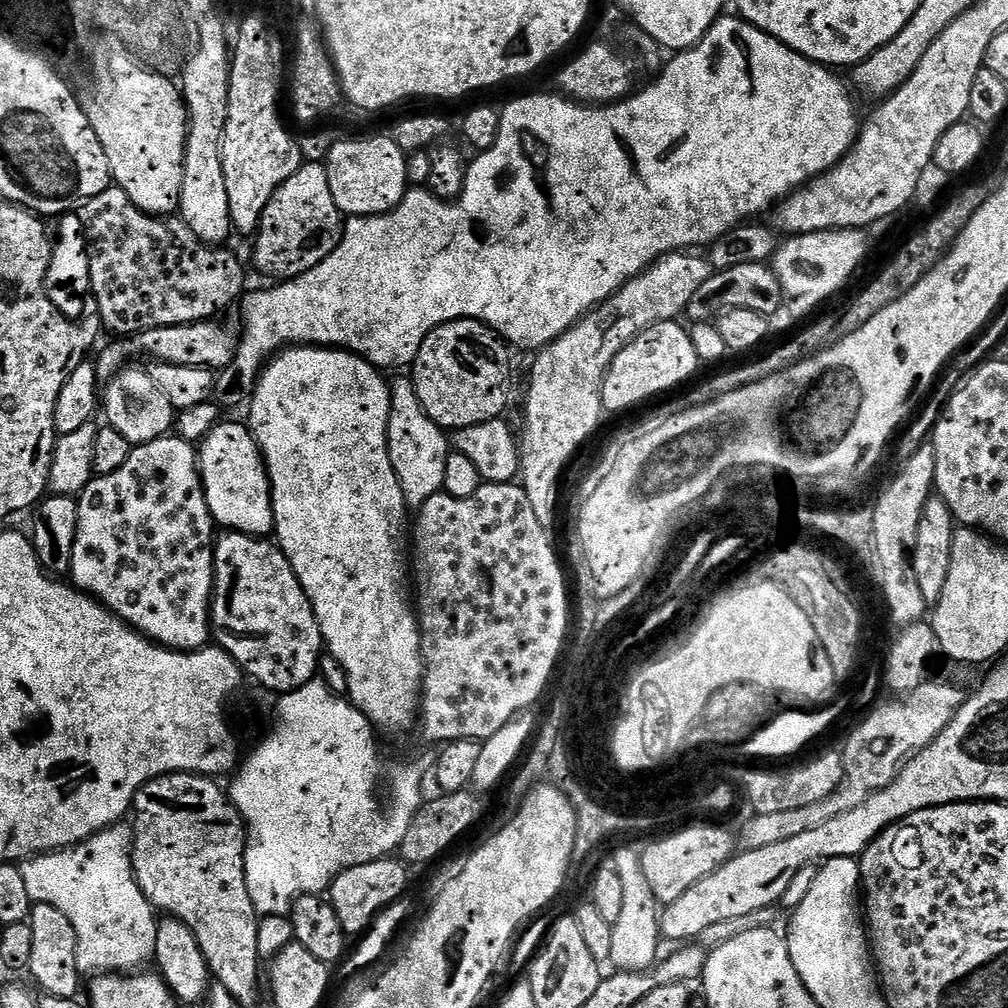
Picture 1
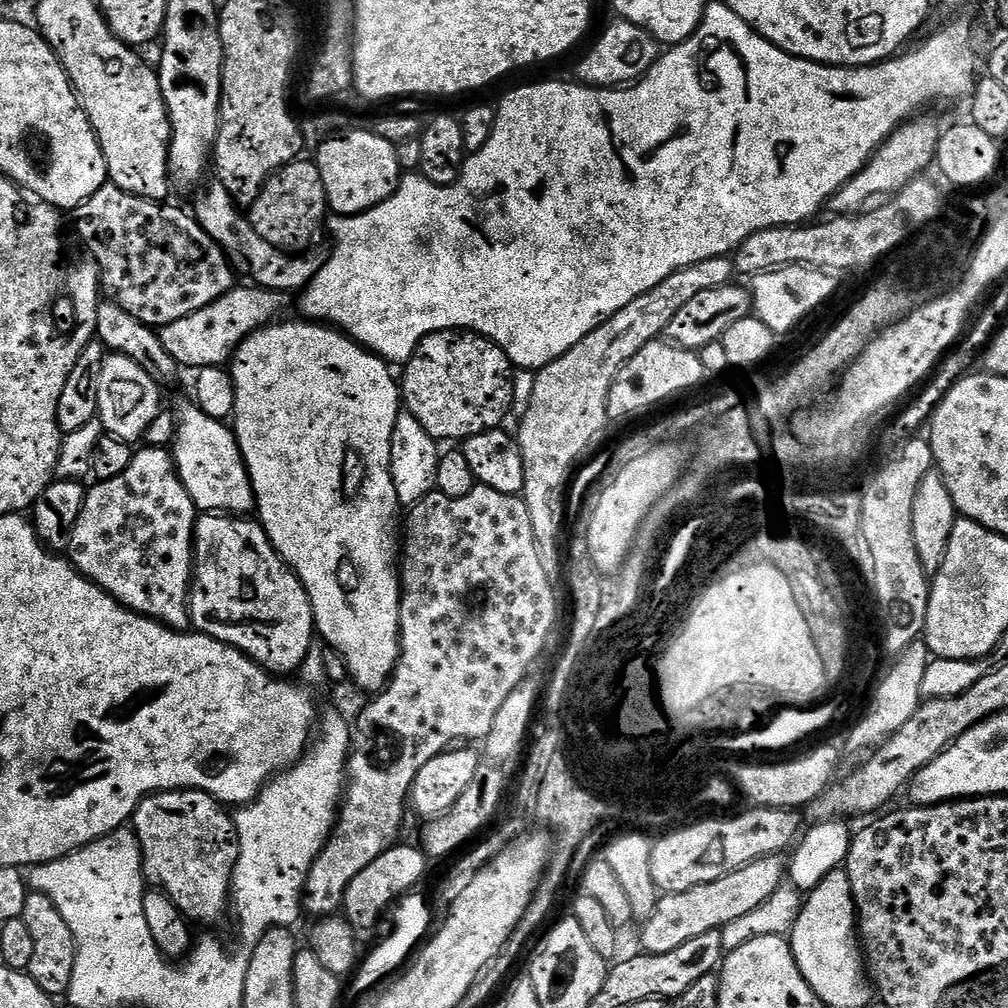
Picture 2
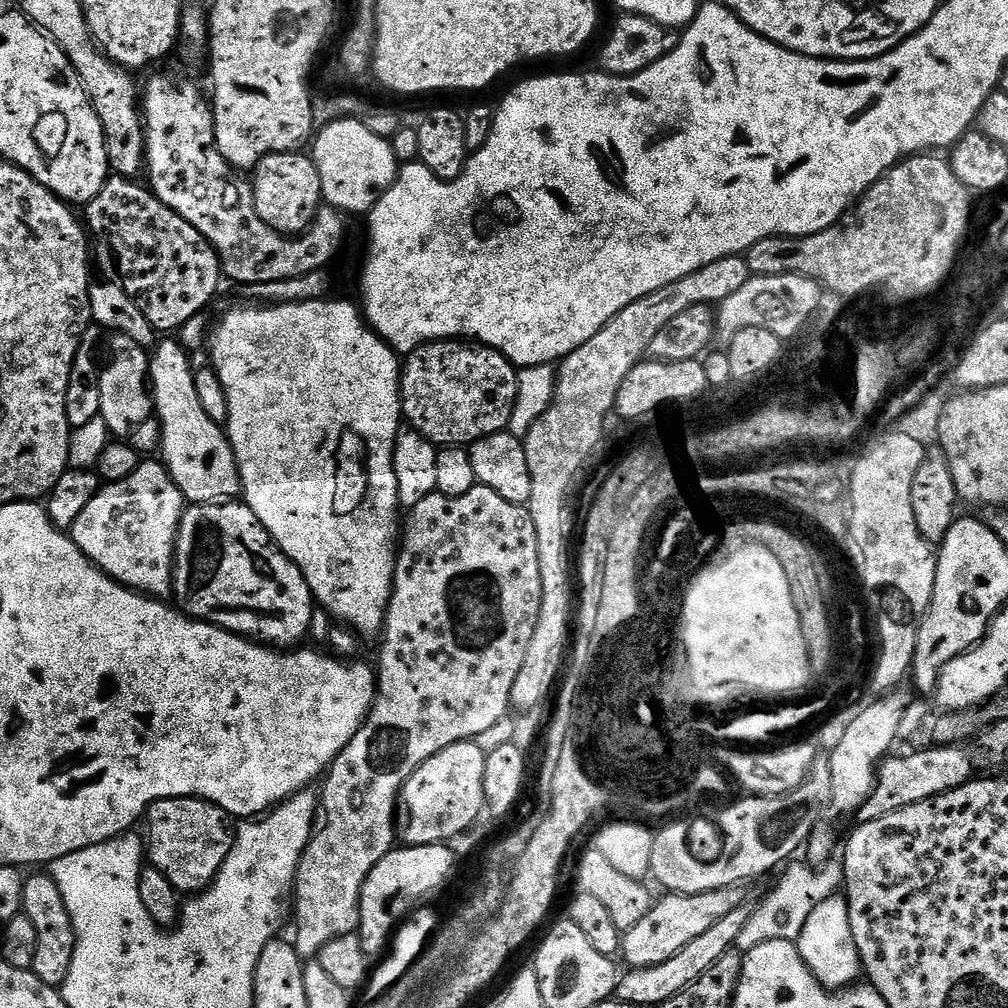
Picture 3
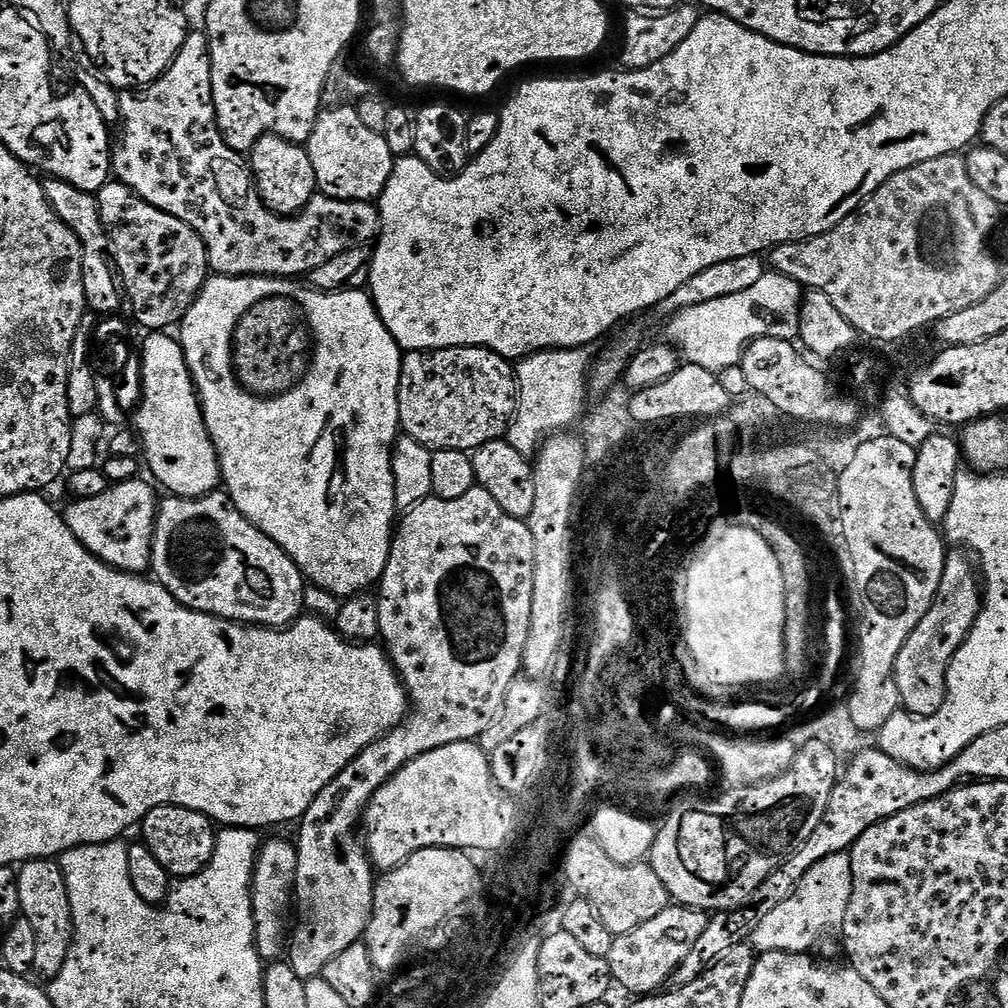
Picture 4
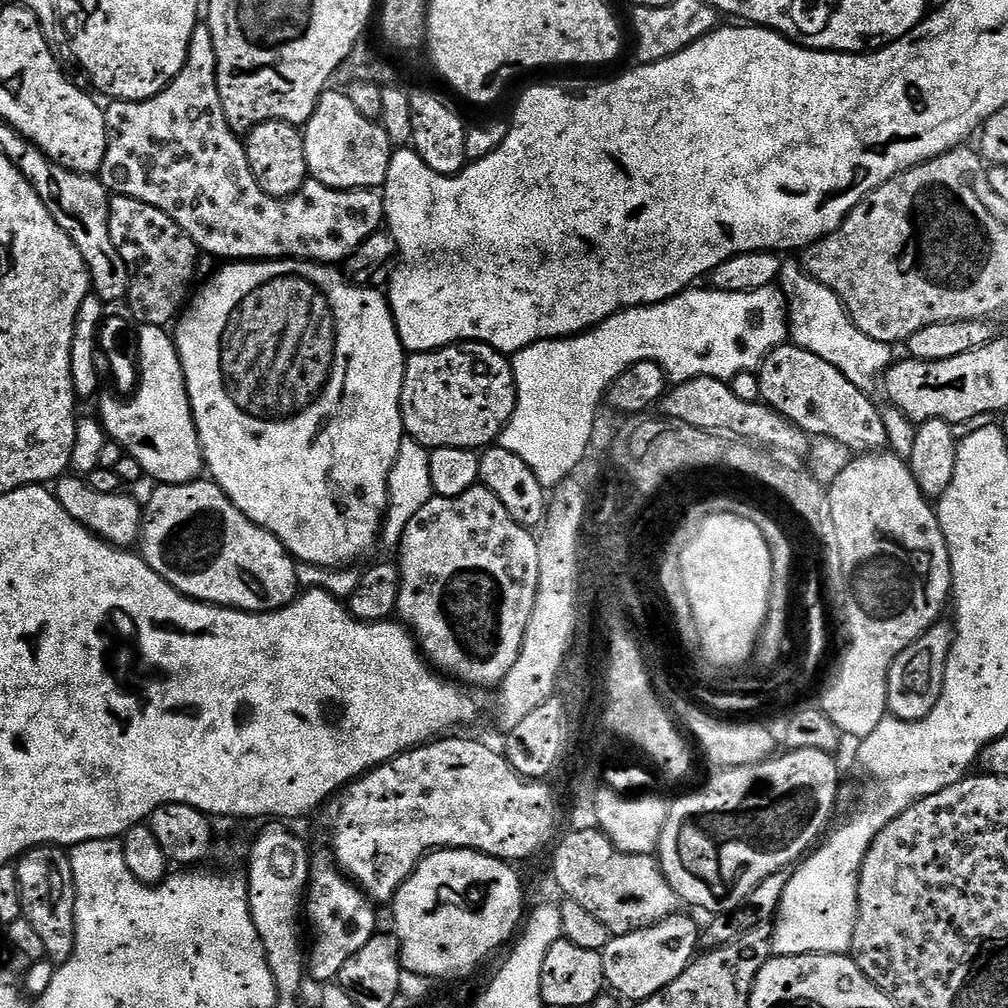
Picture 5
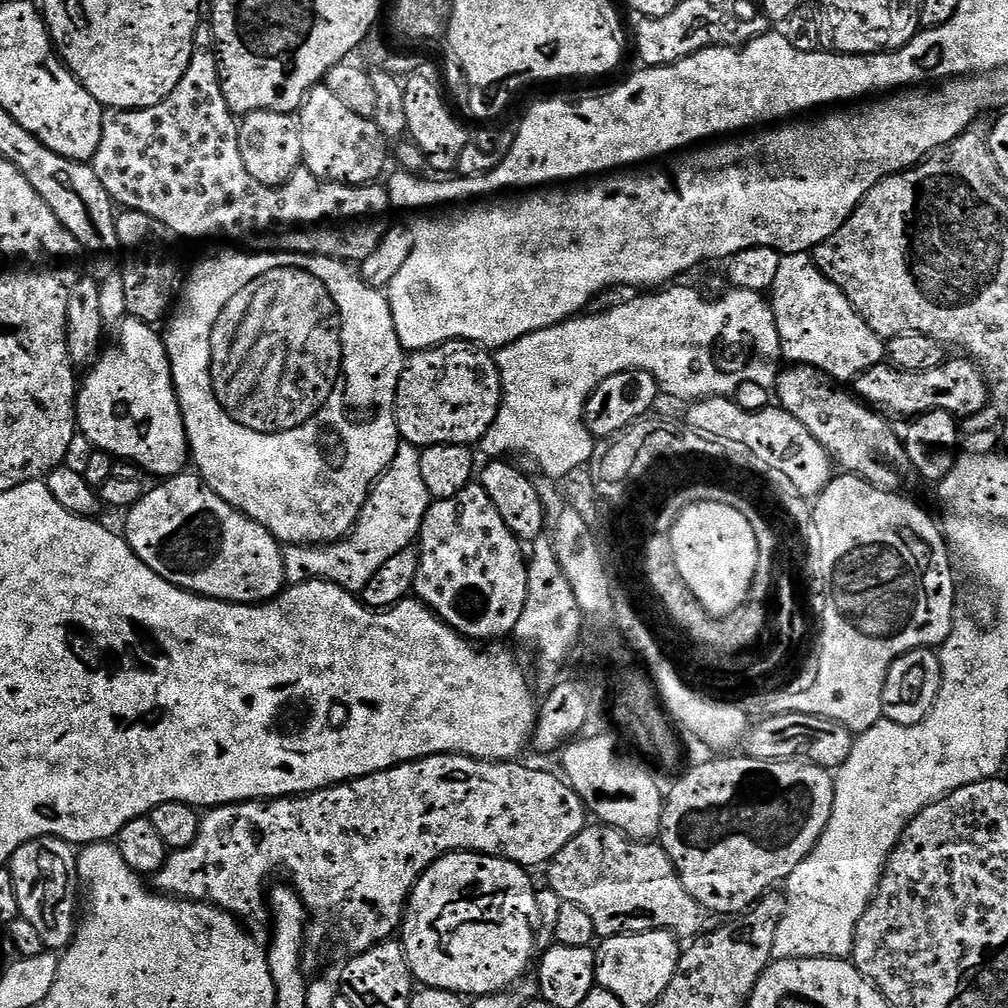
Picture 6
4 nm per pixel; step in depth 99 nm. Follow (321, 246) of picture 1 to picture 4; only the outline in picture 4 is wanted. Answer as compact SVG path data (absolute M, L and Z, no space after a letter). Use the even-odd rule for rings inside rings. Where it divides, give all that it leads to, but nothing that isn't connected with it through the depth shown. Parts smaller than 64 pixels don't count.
M263 136L251 150L250 167L261 202L274 214L295 216L317 195L314 166L305 145L284 140L281 136Z

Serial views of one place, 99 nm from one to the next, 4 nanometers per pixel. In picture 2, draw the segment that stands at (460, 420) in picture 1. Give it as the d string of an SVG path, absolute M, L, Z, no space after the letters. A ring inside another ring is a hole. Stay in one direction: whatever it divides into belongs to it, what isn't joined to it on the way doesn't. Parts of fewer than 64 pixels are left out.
M449 330L435 332L426 338L414 350L414 354L403 365L402 404L422 427L426 434L438 442L444 440L469 440L474 434L482 434L490 428L500 428L503 420L509 418L512 411L512 381L514 366L508 361L508 355L493 340L481 336L478 332L467 330Z

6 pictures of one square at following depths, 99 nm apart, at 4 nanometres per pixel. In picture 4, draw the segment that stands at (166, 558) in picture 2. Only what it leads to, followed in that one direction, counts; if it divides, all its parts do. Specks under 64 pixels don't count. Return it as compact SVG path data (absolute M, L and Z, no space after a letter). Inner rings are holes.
M127 480L112 484L102 494L73 499L73 504L62 512L74 538L78 538L90 554L119 572L144 574L152 566L152 536L156 532L158 495L157 489L145 480Z

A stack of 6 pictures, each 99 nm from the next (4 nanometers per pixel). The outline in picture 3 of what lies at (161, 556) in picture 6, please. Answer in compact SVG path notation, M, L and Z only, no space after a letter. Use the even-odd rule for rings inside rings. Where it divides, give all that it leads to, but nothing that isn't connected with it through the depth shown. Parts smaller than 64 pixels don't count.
M243 502L192 504L185 507L184 517L178 526L176 557L172 559L172 590L175 603L193 620L205 620L237 636L251 638L268 646L299 645L303 641L300 639L309 635L312 626L314 601L302 570L298 570L298 566L286 558L262 522L258 522L254 510Z

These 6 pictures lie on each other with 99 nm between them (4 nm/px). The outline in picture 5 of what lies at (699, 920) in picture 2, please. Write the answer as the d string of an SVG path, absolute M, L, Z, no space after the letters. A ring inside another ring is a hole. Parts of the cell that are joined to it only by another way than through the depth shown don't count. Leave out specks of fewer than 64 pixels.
M677 914L651 924L649 928L612 936L600 953L605 985L617 997L625 996L629 1002L645 1000L658 994L658 990L670 986L670 982L674 982L674 978L678 978L678 974L682 974L682 970L692 963L698 952L700 933L698 924L696 928L690 917Z

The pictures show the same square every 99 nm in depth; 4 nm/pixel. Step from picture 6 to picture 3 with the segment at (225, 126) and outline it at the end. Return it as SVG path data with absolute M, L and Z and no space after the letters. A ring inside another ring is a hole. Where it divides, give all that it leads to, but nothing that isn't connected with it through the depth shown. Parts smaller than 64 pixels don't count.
M156 76L142 88L142 115L144 117L144 158L146 161L147 187L170 210L174 210L190 226L203 234L220 259L220 270L236 284L265 284L286 278L298 278L319 268L328 268L331 260L344 248L348 240L349 217L337 208L321 207L316 221L307 232L294 237L284 236L278 230L266 226L258 218L254 206L251 183L239 171L233 170L222 158L216 145L216 127L212 117L212 106L206 92L188 80L176 76Z

